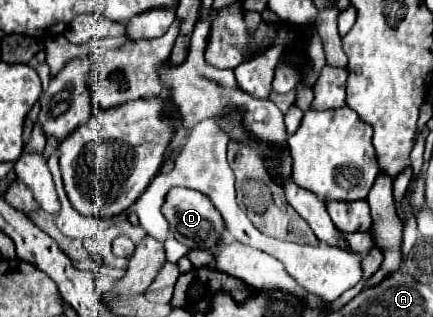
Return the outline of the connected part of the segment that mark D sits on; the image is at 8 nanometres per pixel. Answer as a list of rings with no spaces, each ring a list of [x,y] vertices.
[[[172,188],[166,194],[166,200],[162,204],[162,214],[170,224],[170,234],[186,244],[188,248],[202,248],[202,250],[210,250],[214,248],[220,240],[222,240],[222,232],[224,232],[224,220],[220,216],[220,212],[216,212],[216,208],[212,208],[210,200],[196,190],[188,190],[188,188]]]

